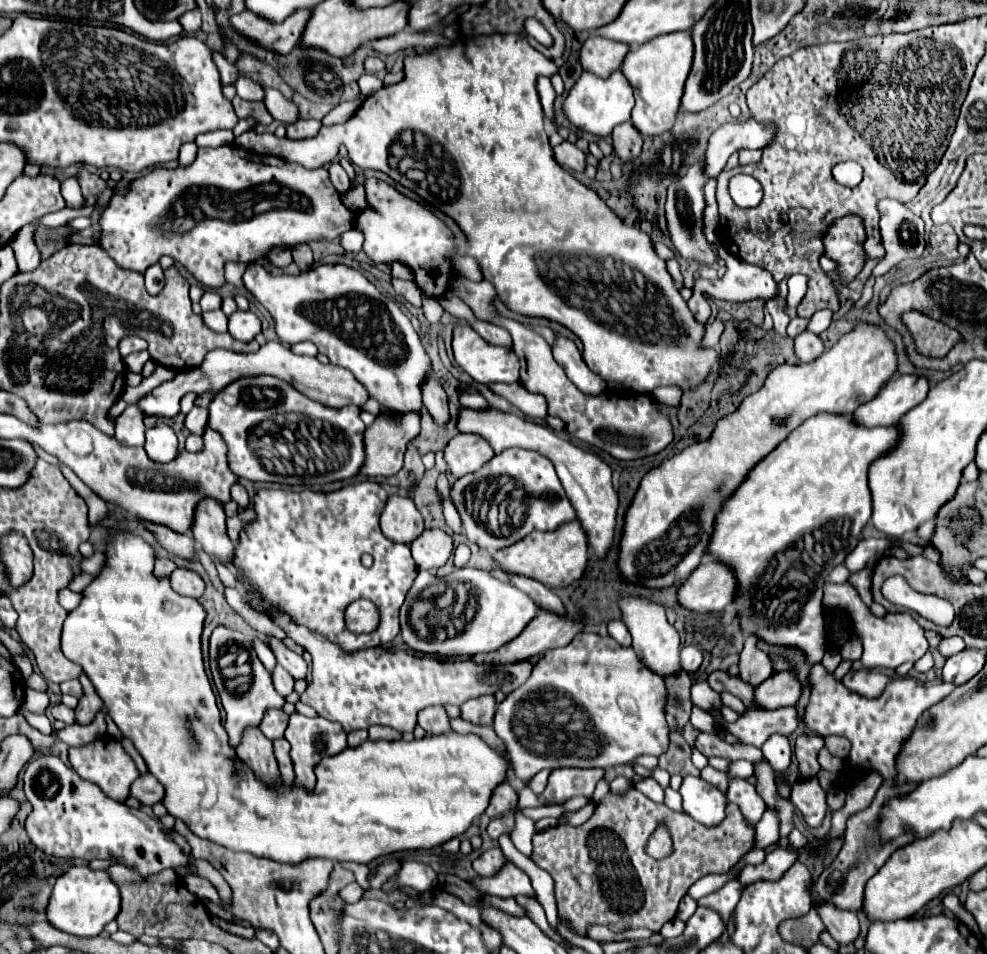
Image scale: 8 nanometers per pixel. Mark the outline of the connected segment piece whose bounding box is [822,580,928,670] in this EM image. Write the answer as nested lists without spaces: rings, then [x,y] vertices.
[[[848,580],[844,584],[824,586],[822,606],[826,612],[842,612],[846,616],[848,632],[852,636],[858,636],[864,646],[864,654],[860,658],[860,664],[864,668],[892,668],[894,670],[904,662],[916,662],[928,652],[928,640],[924,636],[924,630],[910,616],[910,612],[890,612],[882,618],[874,616]]]

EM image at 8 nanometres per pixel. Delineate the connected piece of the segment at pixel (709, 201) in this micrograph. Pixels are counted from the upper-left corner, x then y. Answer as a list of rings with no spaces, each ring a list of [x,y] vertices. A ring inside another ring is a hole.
[[[710,180],[706,184],[706,238],[716,240],[716,226],[718,226],[718,210],[716,210],[716,198],[714,198],[716,182]]]

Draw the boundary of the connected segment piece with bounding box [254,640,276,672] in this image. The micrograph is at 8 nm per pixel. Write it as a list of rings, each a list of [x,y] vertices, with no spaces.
[[[254,640],[254,650],[256,650],[260,662],[264,664],[264,668],[266,668],[268,672],[272,672],[272,666],[274,666],[274,662],[276,662],[272,650],[270,650],[262,640]]]

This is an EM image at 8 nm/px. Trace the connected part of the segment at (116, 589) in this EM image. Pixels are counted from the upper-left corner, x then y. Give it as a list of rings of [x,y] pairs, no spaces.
[[[118,534],[112,538],[110,546],[106,548],[106,556],[108,556],[108,564],[106,568],[100,572],[100,576],[84,590],[84,600],[80,602],[80,606],[76,610],[72,610],[64,622],[64,630],[62,630],[62,652],[66,658],[74,660],[76,664],[82,666],[82,670],[86,672],[86,676],[90,678],[90,682],[94,684],[98,696],[104,702],[106,712],[110,714],[110,718],[114,720],[114,724],[120,728],[122,736],[132,740],[132,744],[136,746],[136,750],[140,752],[140,756],[144,758],[148,772],[154,774],[160,784],[164,784],[164,798],[162,804],[166,806],[168,814],[172,814],[174,818],[180,818],[198,838],[210,840],[214,844],[220,844],[228,850],[234,852],[250,852],[254,856],[260,858],[268,858],[280,864],[290,864],[296,866],[304,860],[310,858],[328,858],[332,862],[358,862],[358,864],[368,864],[372,860],[376,860],[378,856],[386,856],[392,852],[400,852],[400,850],[428,850],[434,846],[440,846],[444,842],[448,842],[454,836],[460,836],[462,832],[466,832],[470,828],[470,824],[474,822],[474,818],[478,818],[490,800],[490,794],[494,790],[496,784],[504,782],[506,770],[508,770],[508,762],[498,756],[482,738],[474,736],[474,734],[456,734],[456,732],[446,732],[446,734],[438,734],[438,736],[424,736],[422,740],[412,740],[412,742],[404,742],[404,740],[396,740],[396,742],[370,742],[366,740],[362,746],[358,748],[346,748],[344,752],[324,758],[314,766],[314,774],[316,774],[316,786],[314,790],[308,790],[304,786],[286,786],[284,782],[278,784],[264,784],[262,780],[258,780],[254,776],[252,770],[244,768],[238,758],[236,758],[236,750],[230,746],[228,742],[228,734],[220,722],[220,710],[216,706],[216,698],[212,692],[212,686],[208,682],[208,676],[204,672],[204,664],[202,664],[202,650],[200,650],[200,634],[202,634],[202,622],[204,622],[204,608],[198,604],[198,600],[194,598],[184,598],[178,596],[168,580],[156,580],[152,576],[152,568],[154,568],[154,552],[152,548],[140,538],[140,536],[130,536],[130,534]]]

